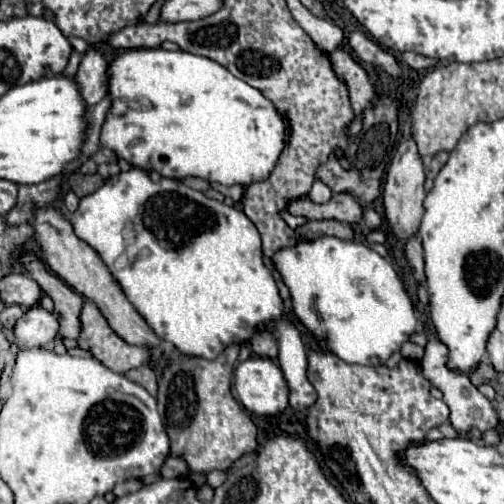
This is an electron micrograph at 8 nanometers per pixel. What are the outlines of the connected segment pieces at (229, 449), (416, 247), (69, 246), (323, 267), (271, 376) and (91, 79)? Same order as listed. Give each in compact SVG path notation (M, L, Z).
M231 344L215 360L195 356L183 358L165 368L159 380L157 404L171 440L169 454L187 462L187 476L195 472L207 474L211 470L225 472L237 458L257 448L257 428L231 394L231 374L237 356L239 344Z
M415 236L405 244L405 256L409 262L409 270L415 276L415 280L419 284L425 284L425 272L423 272L423 248L421 248L421 240Z
M49 208L37 210L35 212L35 234L37 234L37 242L41 244L43 256L45 256L47 264L51 266L51 270L59 278L63 278L75 292L79 292L87 300L93 300L119 338L123 338L125 342L129 342L133 346L159 348L161 338L157 338L157 334L153 334L153 328L145 322L145 318L141 318L141 314L125 298L123 290L119 288L119 284L115 282L115 278L111 276L107 266L99 258L99 254L89 244L85 244L83 240L79 240L73 234L69 220L61 212L49 210Z
M321 236L311 242L297 242L297 246L277 250L277 254L273 254L273 264L291 292L295 318L317 338L323 350L337 354L347 364L383 366L391 354L401 350L417 328L415 308L399 274L385 258L365 244Z
M251 356L239 362L233 374L233 388L235 398L257 416L273 416L289 404L283 372L271 358Z
M89 50L79 64L75 82L85 98L87 108L95 106L107 96L107 60L97 50Z

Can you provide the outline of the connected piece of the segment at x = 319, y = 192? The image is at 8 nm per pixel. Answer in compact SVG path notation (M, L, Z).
M315 178L315 182L313 182L313 188L311 188L311 192L309 192L309 198L313 200L313 202L327 202L329 198L331 198L331 188L325 184L325 182L321 182L319 178Z

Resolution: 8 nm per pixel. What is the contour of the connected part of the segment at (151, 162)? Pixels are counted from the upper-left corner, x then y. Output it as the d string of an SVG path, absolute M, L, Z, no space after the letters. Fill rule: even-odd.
M123 50L119 56L115 56L115 58L109 62L109 96L111 96L111 108L107 110L107 116L105 116L105 124L103 124L103 132L101 132L101 146L103 146L103 148L109 148L109 150L113 150L113 152L117 152L119 158L123 158L123 160L127 160L129 164L133 164L133 166L145 170L147 174L159 174L159 176L165 176L165 178L197 176L197 178L203 178L203 180L209 180L209 182L227 184L227 186L231 186L231 184L245 184L245 186L249 186L251 182L257 182L257 180L267 178L269 172L273 170L273 166L275 166L275 162L277 162L277 158L279 158L283 146L287 144L287 122L285 122L285 118L281 118L281 114L275 110L275 106L273 106L259 90L255 90L255 88L251 88L249 84L245 84L243 80L235 78L227 68L219 66L219 68L217 68L217 74L219 74L219 80L217 80L217 94L211 94L211 96L215 96L215 98L205 98L205 96L197 98L197 96L195 96L195 98L191 98L191 100L187 102L187 106L183 106L183 108L175 108L175 110L155 110L149 102L137 104L137 102L125 100L125 50Z

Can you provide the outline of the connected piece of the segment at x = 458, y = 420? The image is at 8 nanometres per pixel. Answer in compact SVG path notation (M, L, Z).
M423 330L427 334L427 344L425 344L425 356L421 360L421 368L425 378L431 382L431 386L439 388L443 394L443 402L449 406L451 414L449 414L449 422L451 426L457 430L457 434L461 438L469 438L469 440L481 440L481 436L497 426L497 412L491 406L491 402L471 384L469 376L461 374L459 370L451 370L449 368L449 348L435 336L431 336L427 330Z

